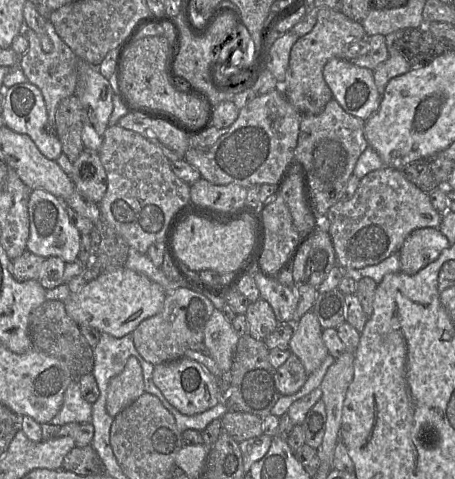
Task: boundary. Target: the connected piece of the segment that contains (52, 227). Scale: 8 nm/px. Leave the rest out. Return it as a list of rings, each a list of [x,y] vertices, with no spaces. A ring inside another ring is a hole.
[[[44,189],[31,190],[29,202],[30,235],[26,248],[31,253],[48,258],[60,257],[66,263],[78,260],[81,233],[72,223],[65,203]]]

